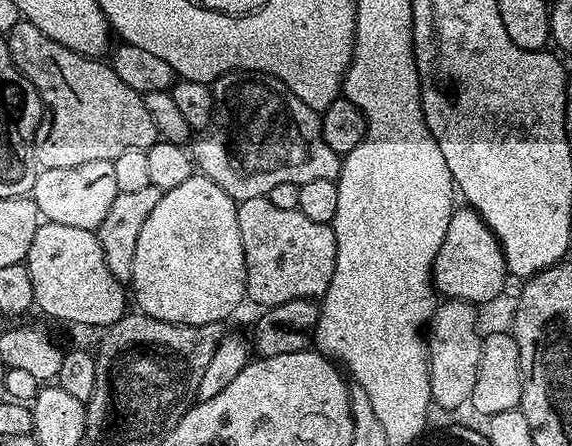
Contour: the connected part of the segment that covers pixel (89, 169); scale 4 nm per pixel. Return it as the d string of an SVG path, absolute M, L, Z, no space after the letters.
M110 159L85 161L85 165L69 165L69 169L40 170L30 198L35 200L40 216L48 223L74 225L76 229L95 231L105 221L105 213L119 195L115 170Z

